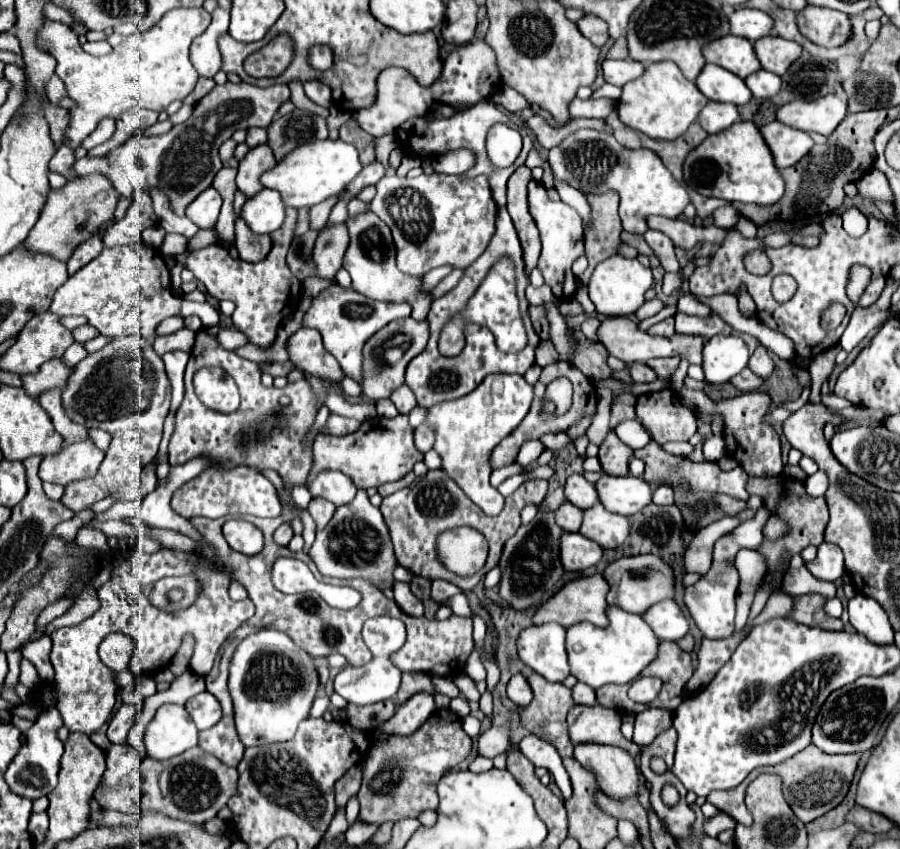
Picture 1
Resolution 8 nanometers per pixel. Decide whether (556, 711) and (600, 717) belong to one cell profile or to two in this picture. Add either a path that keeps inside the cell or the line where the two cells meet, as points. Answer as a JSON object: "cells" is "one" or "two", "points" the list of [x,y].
{"cells":"two","points":[[574,745],[571,741],[569,731],[567,729],[567,715],[568,712],[575,705]]}

